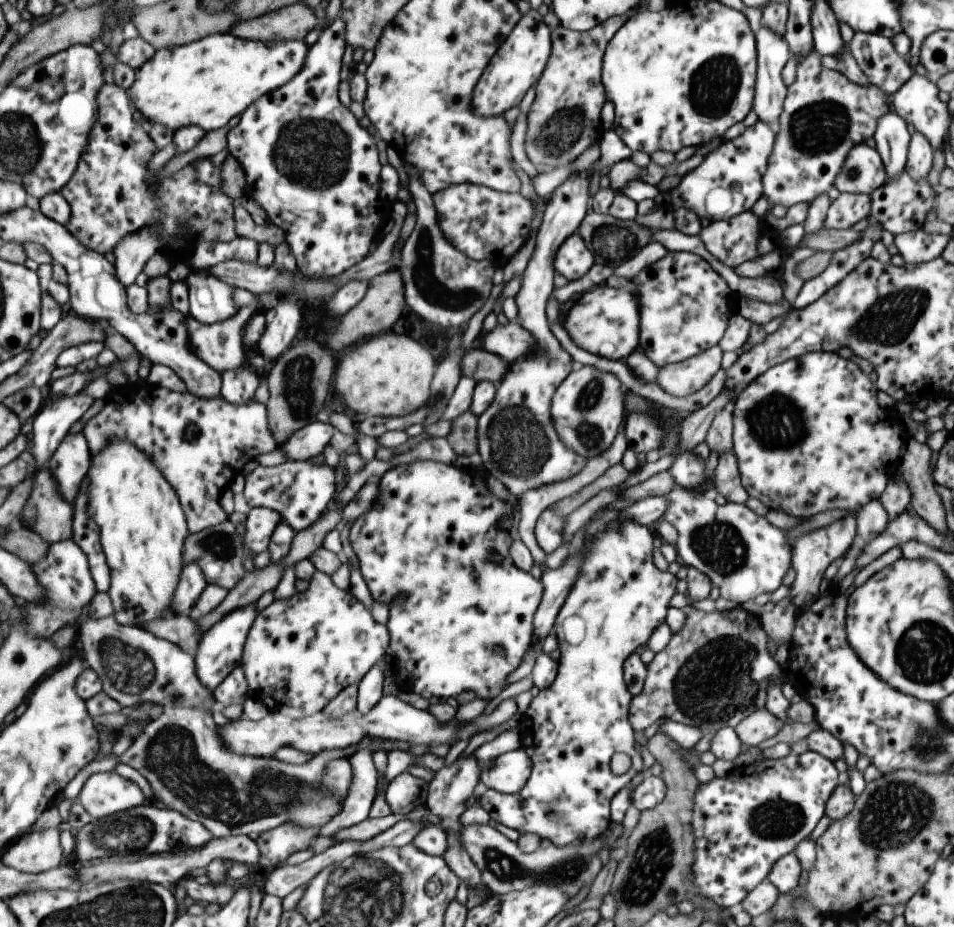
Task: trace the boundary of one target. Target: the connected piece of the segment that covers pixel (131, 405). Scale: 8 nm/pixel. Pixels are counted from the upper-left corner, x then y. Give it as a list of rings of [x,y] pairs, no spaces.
[[[128,382],[118,388],[113,387],[105,395],[104,401],[103,410],[90,418],[82,430],[88,438],[92,456],[100,455],[110,443],[118,441],[135,443],[156,462],[174,486],[188,515],[188,527],[191,533],[198,533],[225,522],[229,515],[219,504],[223,490],[227,490],[227,486],[231,486],[235,478],[245,472],[245,464],[249,460],[255,460],[258,454],[273,452],[279,446],[269,428],[268,407],[256,401],[249,405],[235,406],[222,396],[202,399],[189,391],[174,392],[148,382]]]

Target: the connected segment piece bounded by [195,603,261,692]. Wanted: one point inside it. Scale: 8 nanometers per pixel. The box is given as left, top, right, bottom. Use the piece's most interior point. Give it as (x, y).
(221, 651)

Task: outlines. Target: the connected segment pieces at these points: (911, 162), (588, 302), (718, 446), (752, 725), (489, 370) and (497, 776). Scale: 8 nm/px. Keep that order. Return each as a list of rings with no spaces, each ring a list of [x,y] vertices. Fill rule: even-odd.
[[[919,132],[913,133],[908,142],[904,171],[911,180],[925,179],[932,165],[933,148],[930,142]]]
[[[601,285],[586,292],[569,305],[563,314],[563,328],[570,339],[591,354],[607,360],[623,361],[639,344],[639,299],[625,290]]]
[[[730,406],[722,407],[712,418],[707,429],[704,443],[711,452],[722,455],[732,452],[732,409]]]
[[[764,708],[749,714],[736,724],[733,730],[745,746],[757,746],[763,740],[775,736],[784,723]]]
[[[469,350],[461,360],[461,364],[463,364],[461,366],[463,374],[471,376],[476,381],[490,380],[497,388],[507,372],[505,360],[499,360],[493,354],[483,350]]]
[[[524,748],[503,753],[482,770],[482,781],[489,789],[518,793],[531,778],[533,763]]]

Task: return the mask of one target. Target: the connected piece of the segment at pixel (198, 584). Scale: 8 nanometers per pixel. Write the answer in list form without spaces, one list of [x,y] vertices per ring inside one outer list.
[[[199,561],[186,564],[172,604],[173,614],[189,615],[203,591],[208,587],[206,574]]]

